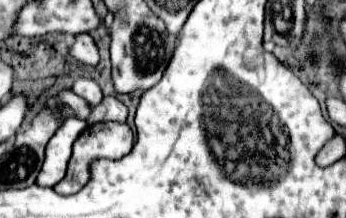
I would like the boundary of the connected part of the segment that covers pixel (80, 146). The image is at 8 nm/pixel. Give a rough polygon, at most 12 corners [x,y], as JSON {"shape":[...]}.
{"shape":[[127,124],[87,126],[55,192],[75,194],[95,158],[123,158],[135,144]]}

